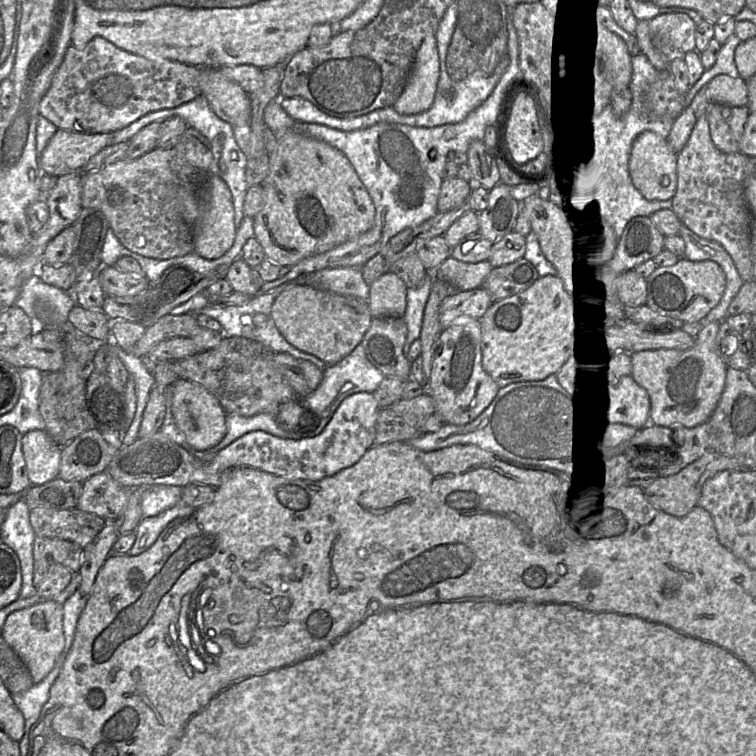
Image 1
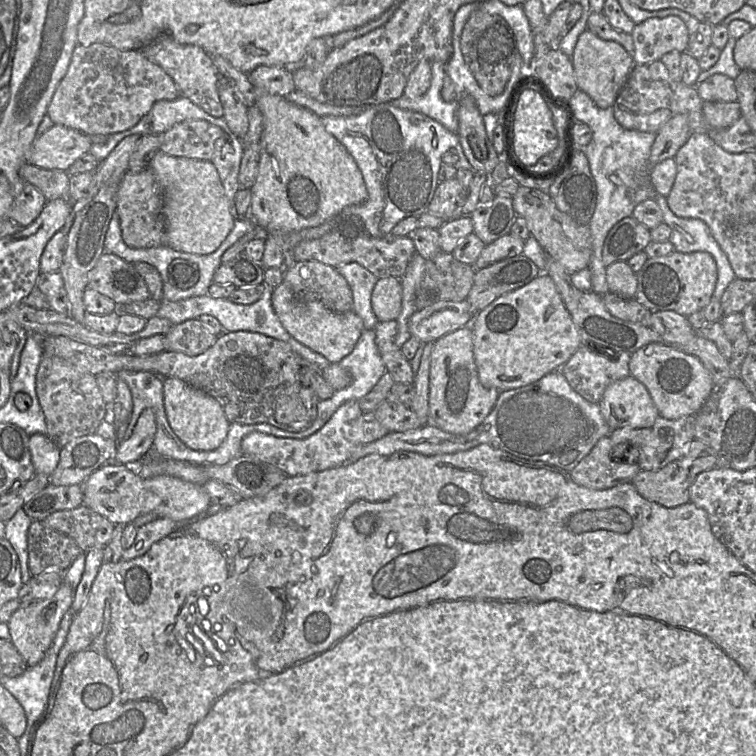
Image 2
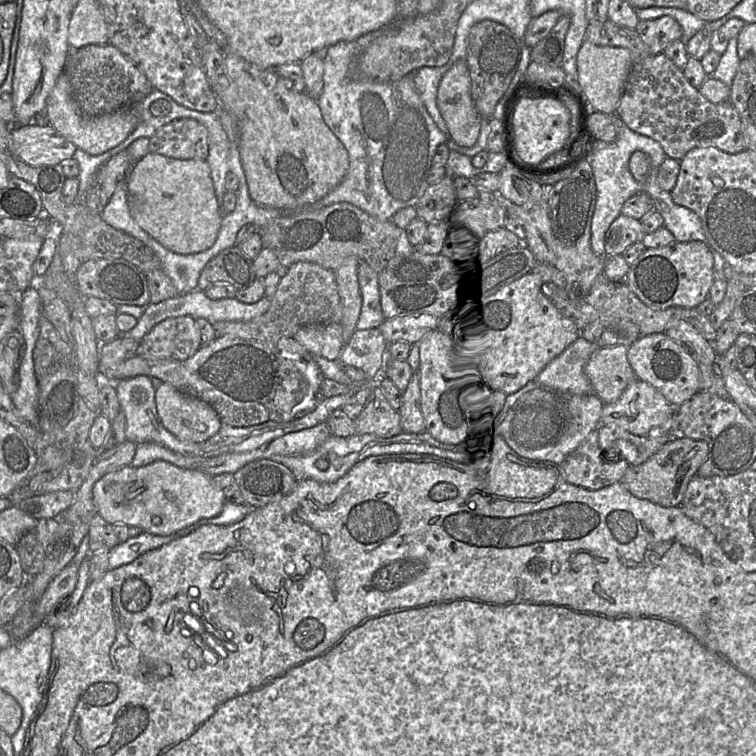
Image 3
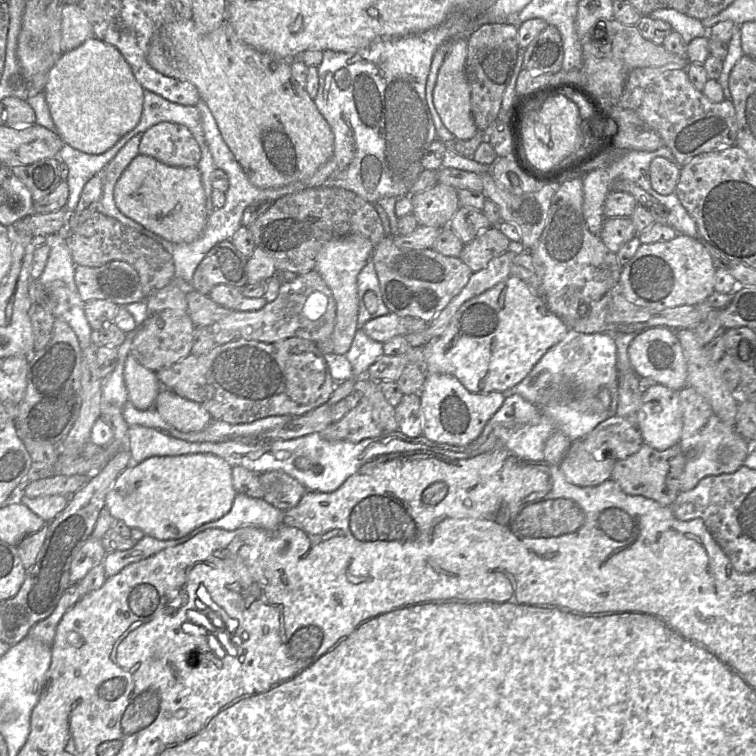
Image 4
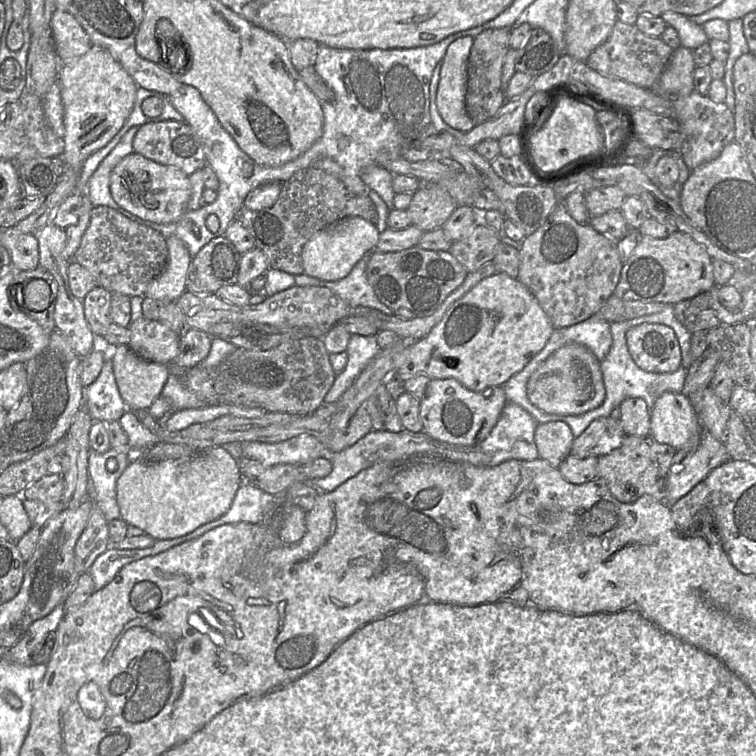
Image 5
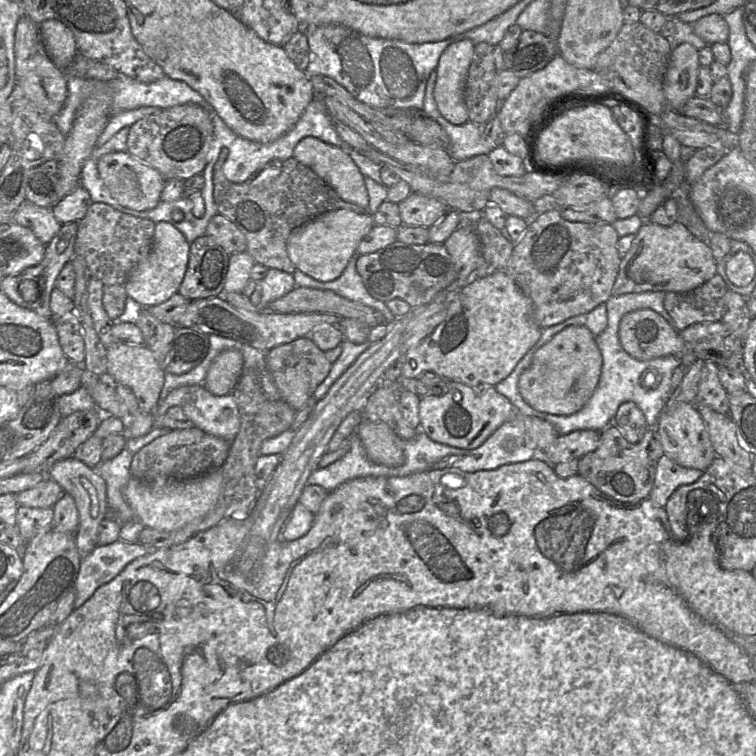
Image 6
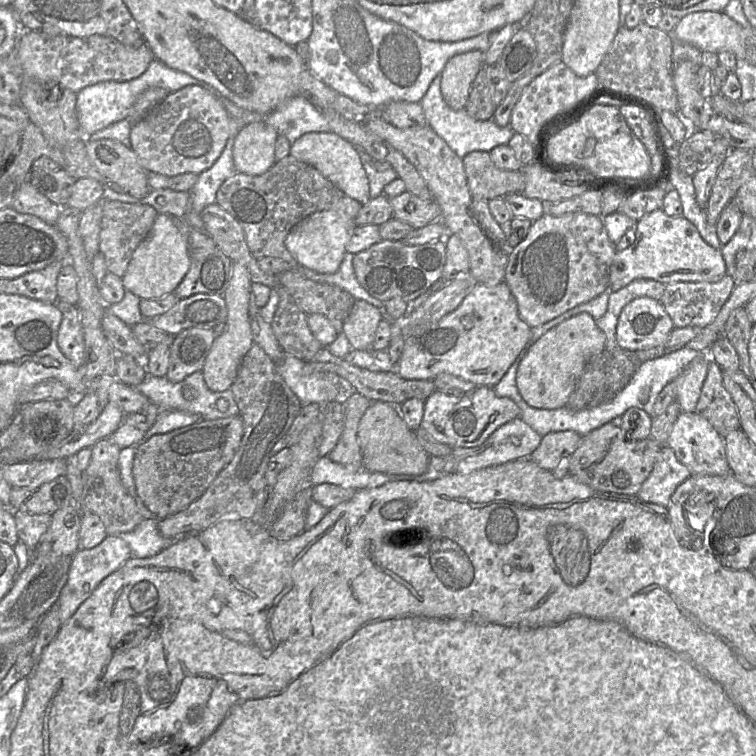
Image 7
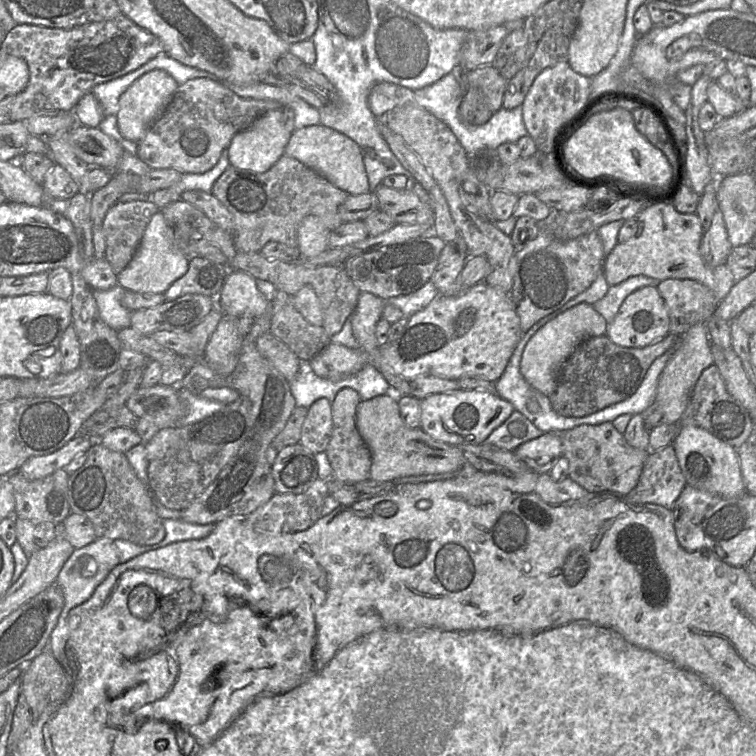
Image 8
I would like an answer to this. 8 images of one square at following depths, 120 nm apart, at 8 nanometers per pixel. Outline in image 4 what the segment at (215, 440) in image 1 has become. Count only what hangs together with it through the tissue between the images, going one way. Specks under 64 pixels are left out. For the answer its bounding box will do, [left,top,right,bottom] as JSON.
[154,387,212,432]

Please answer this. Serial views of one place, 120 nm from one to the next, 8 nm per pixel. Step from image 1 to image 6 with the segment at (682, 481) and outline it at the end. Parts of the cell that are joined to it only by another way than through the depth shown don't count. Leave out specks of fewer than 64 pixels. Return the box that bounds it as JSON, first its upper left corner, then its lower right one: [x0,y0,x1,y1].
[578,425,663,502]

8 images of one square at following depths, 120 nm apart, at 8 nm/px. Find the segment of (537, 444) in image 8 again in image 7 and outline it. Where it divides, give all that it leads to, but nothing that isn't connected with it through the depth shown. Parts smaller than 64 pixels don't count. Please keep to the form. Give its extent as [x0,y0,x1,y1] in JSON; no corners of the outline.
[529,431,581,471]

